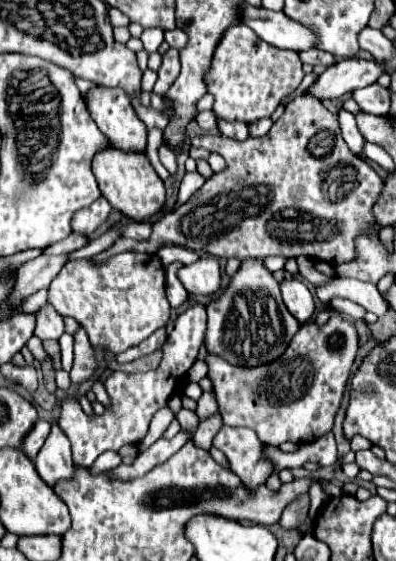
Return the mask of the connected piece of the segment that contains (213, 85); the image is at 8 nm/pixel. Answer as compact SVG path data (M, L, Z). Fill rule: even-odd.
M236 24L226 30L218 50L214 52L210 72L206 74L208 92L214 96L214 114L224 120L242 120L246 124L270 118L282 98L290 96L302 82L302 62L298 52L280 50L254 36L246 24Z

